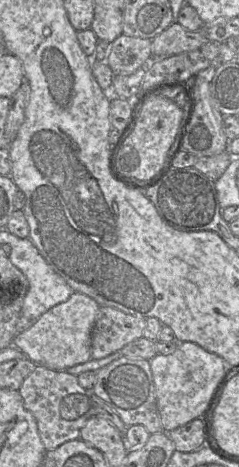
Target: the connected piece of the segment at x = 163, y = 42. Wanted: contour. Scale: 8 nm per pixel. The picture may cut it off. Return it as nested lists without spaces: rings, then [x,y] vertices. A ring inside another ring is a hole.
[[[173,22],[168,28],[152,39],[152,57],[168,57],[200,48],[207,42],[199,31],[190,31]]]

